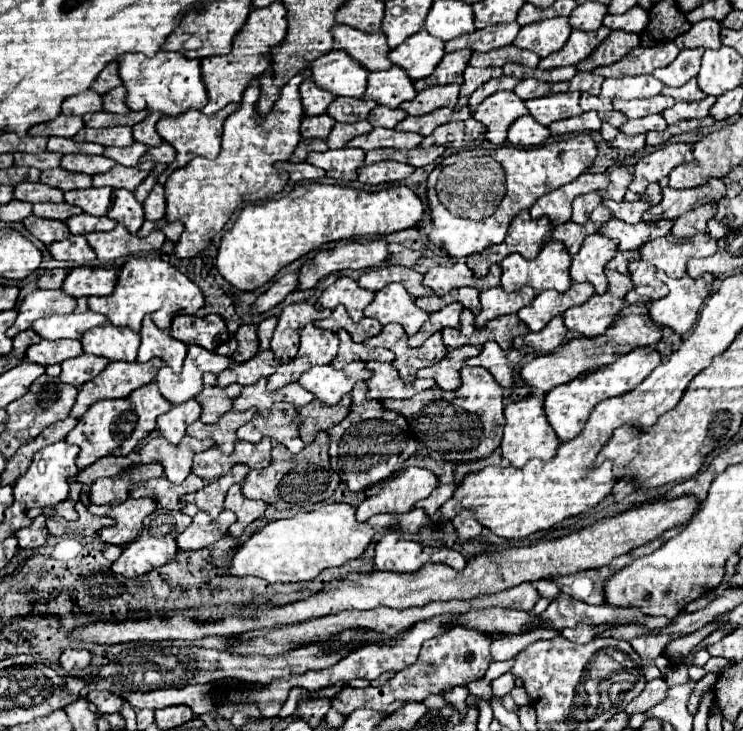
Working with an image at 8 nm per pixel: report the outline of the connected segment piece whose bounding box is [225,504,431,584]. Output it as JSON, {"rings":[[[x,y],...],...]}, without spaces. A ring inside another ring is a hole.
{"rings":[[[323,504],[321,508],[305,514],[297,514],[287,520],[275,520],[257,530],[241,548],[235,550],[225,574],[229,576],[257,576],[269,584],[287,582],[311,582],[321,570],[341,566],[347,560],[359,558],[373,542],[373,536],[383,530],[401,530],[405,534],[417,534],[421,526],[429,526],[429,518],[421,508],[413,508],[407,514],[379,514],[367,522],[355,520],[355,508],[349,504]]]}

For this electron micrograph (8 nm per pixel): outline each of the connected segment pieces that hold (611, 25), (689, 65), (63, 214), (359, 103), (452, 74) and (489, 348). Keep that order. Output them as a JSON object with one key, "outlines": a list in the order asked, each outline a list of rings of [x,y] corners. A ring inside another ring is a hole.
{"outlines":[[[[633,6],[631,10],[627,10],[625,14],[619,16],[611,16],[607,14],[603,20],[603,26],[607,26],[609,30],[623,30],[623,32],[641,32],[649,22],[649,14],[641,8],[641,6]]],[[[695,48],[695,50],[681,50],[679,56],[665,68],[659,68],[653,72],[657,80],[661,80],[665,86],[675,86],[679,88],[681,84],[689,82],[691,78],[697,76],[699,66],[701,66],[701,56],[705,50]]],[[[43,202],[43,204],[33,204],[33,216],[39,218],[51,218],[51,220],[67,220],[73,214],[81,214],[83,210],[77,206],[71,206],[67,202],[53,204],[53,202]]],[[[335,98],[329,104],[327,114],[337,122],[359,122],[367,118],[373,106],[375,102],[367,102],[361,98]]],[[[457,50],[457,52],[445,54],[429,78],[415,82],[415,90],[421,92],[435,84],[463,84],[463,70],[469,58],[471,58],[471,50]]],[[[487,342],[479,356],[469,358],[465,364],[469,366],[483,366],[487,368],[493,378],[499,382],[499,386],[513,390],[515,386],[515,372],[517,372],[517,360],[509,358],[509,352],[501,350],[495,342]]]]}

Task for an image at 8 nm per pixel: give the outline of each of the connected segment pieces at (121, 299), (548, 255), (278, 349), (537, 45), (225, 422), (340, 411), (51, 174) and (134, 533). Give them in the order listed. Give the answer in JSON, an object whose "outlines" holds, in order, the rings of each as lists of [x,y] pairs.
{"outlines":[[[[131,256],[125,262],[125,266],[119,272],[119,280],[113,294],[89,298],[89,310],[103,314],[111,324],[127,326],[133,332],[139,332],[145,314],[151,314],[153,322],[161,330],[167,330],[177,314],[195,314],[199,308],[203,308],[203,304],[205,298],[201,290],[177,268],[173,268],[167,262],[143,256]]],[[[551,240],[543,246],[535,260],[525,260],[519,254],[509,254],[503,262],[501,286],[505,292],[519,290],[521,286],[531,286],[537,292],[557,290],[567,292],[571,286],[569,276],[571,256],[565,250],[563,242]]],[[[307,302],[287,306],[279,316],[279,324],[277,324],[273,340],[271,340],[271,350],[273,350],[275,358],[293,360],[299,350],[301,330],[315,320],[327,318],[329,314],[331,314],[331,310],[317,310],[313,304],[307,304]]],[[[549,18],[541,22],[527,24],[519,30],[513,46],[521,50],[531,50],[539,58],[545,58],[557,50],[561,50],[571,34],[571,26],[567,18]]],[[[245,410],[245,412],[227,412],[217,424],[203,424],[201,420],[193,422],[187,428],[187,434],[193,438],[213,438],[215,444],[225,452],[233,452],[233,446],[237,442],[237,428],[245,426],[249,420],[253,420],[253,416],[257,414],[257,410]]],[[[349,394],[345,398],[341,398],[341,402],[335,406],[327,406],[317,398],[313,402],[309,402],[307,406],[303,406],[297,414],[303,420],[299,426],[303,442],[309,444],[317,436],[317,432],[329,430],[335,424],[339,424],[343,418],[347,418],[349,408],[351,408],[351,396]]],[[[63,168],[43,170],[41,182],[45,182],[51,188],[59,188],[63,192],[77,190],[77,188],[91,188],[91,176],[89,174],[73,174],[73,172],[67,172]]],[[[129,498],[123,504],[107,504],[107,506],[89,506],[91,514],[99,514],[99,516],[109,516],[113,518],[117,524],[103,528],[99,532],[101,542],[105,544],[129,544],[133,540],[137,540],[137,536],[141,534],[143,528],[143,520],[155,510],[155,502],[149,498]]]]}

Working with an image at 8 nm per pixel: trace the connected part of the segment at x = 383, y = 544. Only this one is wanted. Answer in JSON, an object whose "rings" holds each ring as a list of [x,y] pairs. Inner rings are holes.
{"rings":[[[387,532],[375,546],[375,566],[377,570],[389,572],[417,572],[427,562],[443,562],[453,570],[465,568],[465,558],[461,552],[451,548],[431,548],[419,542],[399,538]]]}

